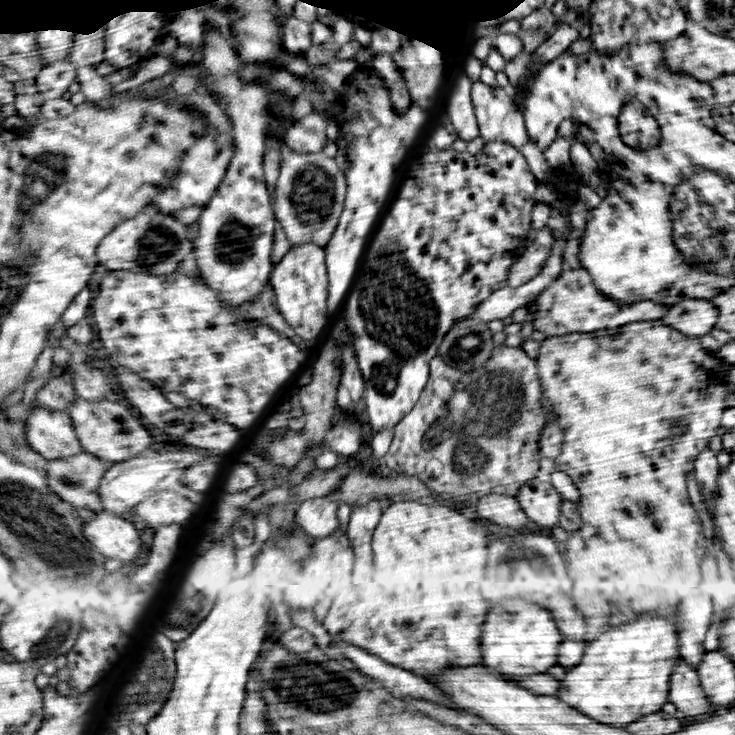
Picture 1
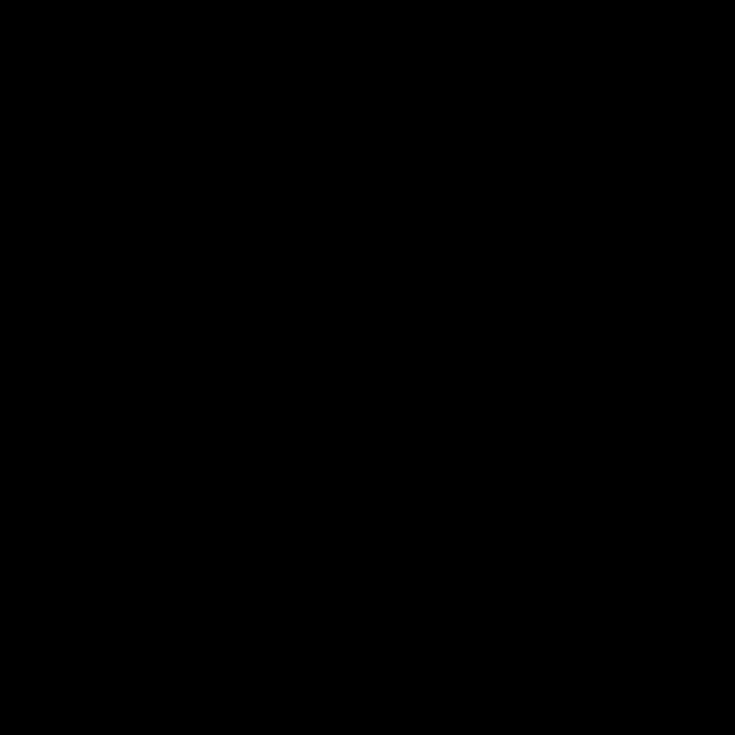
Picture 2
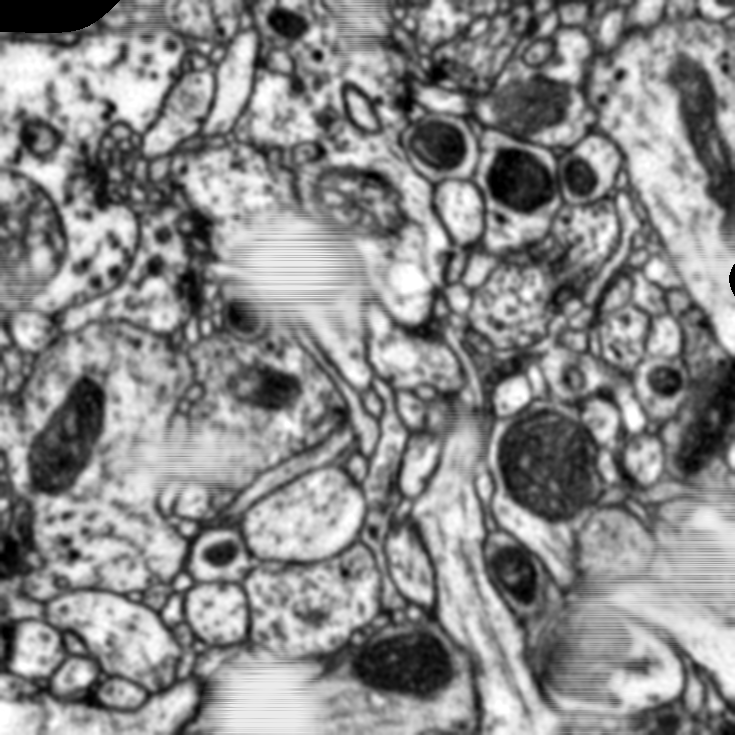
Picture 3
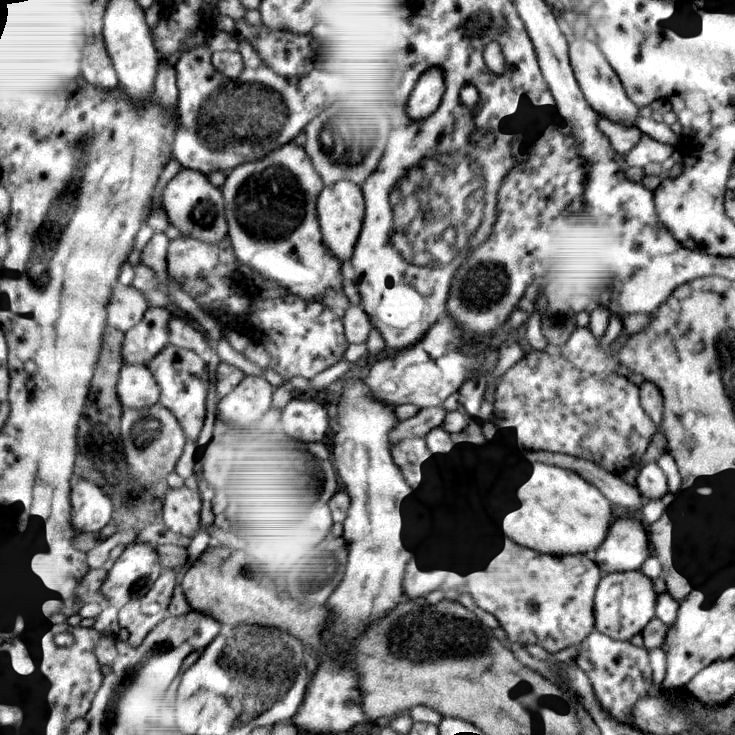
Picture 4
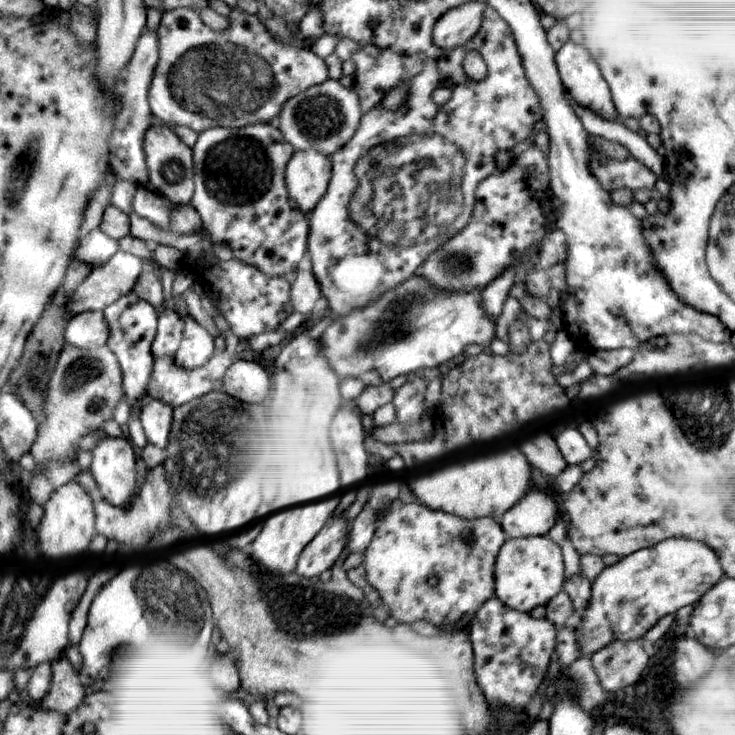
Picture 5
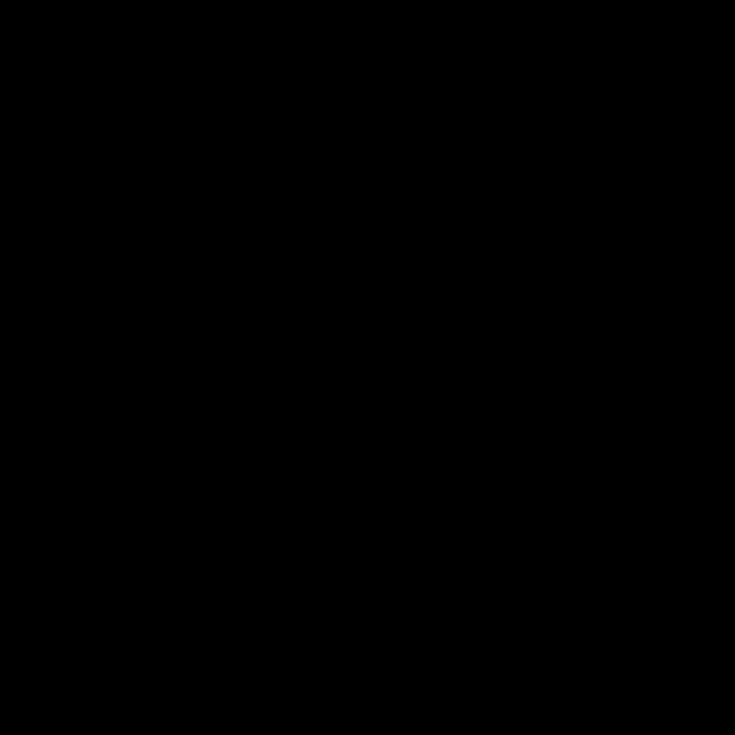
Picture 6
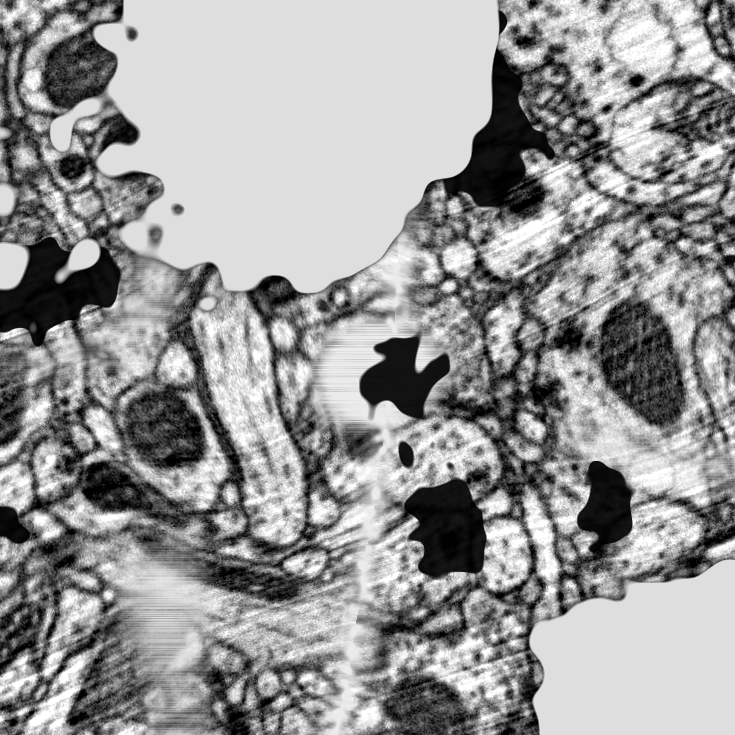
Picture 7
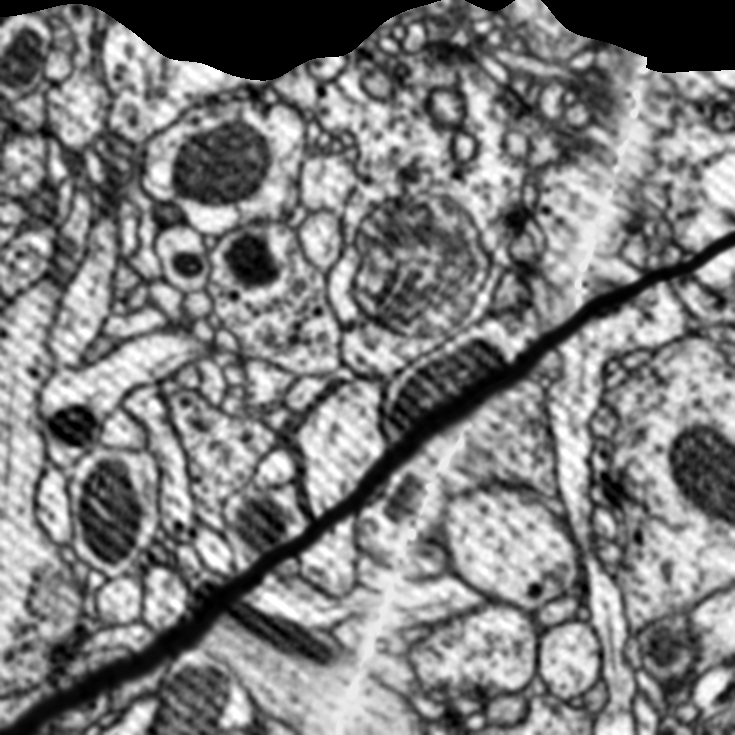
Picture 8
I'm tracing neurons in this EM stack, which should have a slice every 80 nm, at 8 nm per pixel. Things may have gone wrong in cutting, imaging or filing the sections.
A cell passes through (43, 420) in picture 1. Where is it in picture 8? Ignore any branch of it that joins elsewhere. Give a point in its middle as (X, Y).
(118, 431)

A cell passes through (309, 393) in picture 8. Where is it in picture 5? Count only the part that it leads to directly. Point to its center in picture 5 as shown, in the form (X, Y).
(304, 292)

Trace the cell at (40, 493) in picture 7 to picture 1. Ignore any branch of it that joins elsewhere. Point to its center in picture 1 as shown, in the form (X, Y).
(112, 537)

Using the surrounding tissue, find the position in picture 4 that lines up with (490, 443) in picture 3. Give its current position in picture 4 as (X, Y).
(331, 466)

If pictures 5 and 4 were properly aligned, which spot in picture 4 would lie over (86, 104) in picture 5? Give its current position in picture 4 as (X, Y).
(112, 170)

